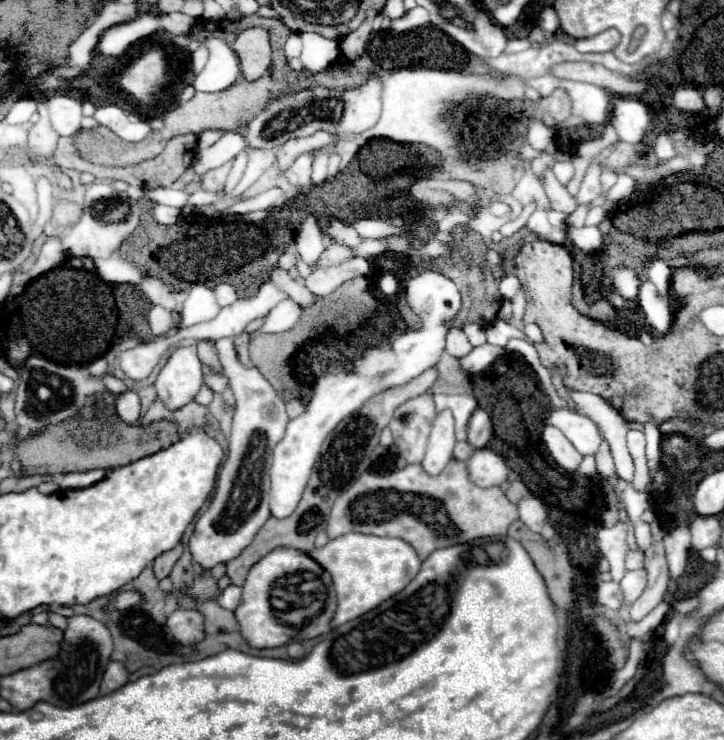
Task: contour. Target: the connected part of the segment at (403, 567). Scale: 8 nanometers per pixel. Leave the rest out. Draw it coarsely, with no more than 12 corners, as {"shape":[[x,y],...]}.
{"shape":[[348,533],[312,549],[334,581],[340,627],[420,571],[412,545]]}

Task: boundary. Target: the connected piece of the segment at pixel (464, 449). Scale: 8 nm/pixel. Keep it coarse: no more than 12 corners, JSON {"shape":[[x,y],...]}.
{"shape":[[468,441],[454,445],[454,459],[466,461],[472,453]]}

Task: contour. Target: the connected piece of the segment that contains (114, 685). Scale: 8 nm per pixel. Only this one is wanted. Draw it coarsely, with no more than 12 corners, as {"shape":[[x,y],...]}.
{"shape":[[110,661],[100,685],[108,695],[128,681],[122,661]]}

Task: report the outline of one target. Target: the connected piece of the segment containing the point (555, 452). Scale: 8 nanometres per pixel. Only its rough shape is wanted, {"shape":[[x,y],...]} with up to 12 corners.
{"shape":[[542,427],[542,443],[554,463],[576,471],[582,455],[556,427]]}

